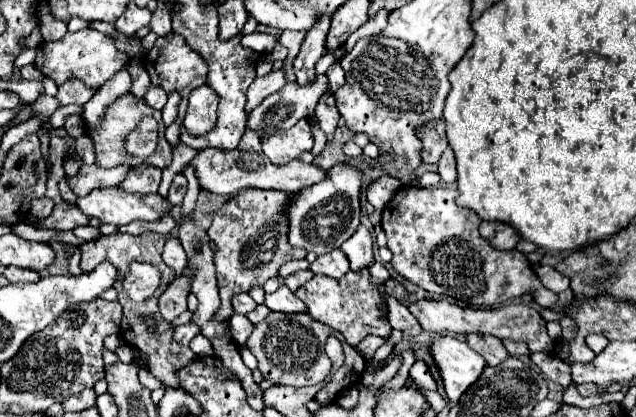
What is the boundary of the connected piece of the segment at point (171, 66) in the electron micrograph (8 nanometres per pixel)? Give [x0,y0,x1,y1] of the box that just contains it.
[145,32,207,146]

